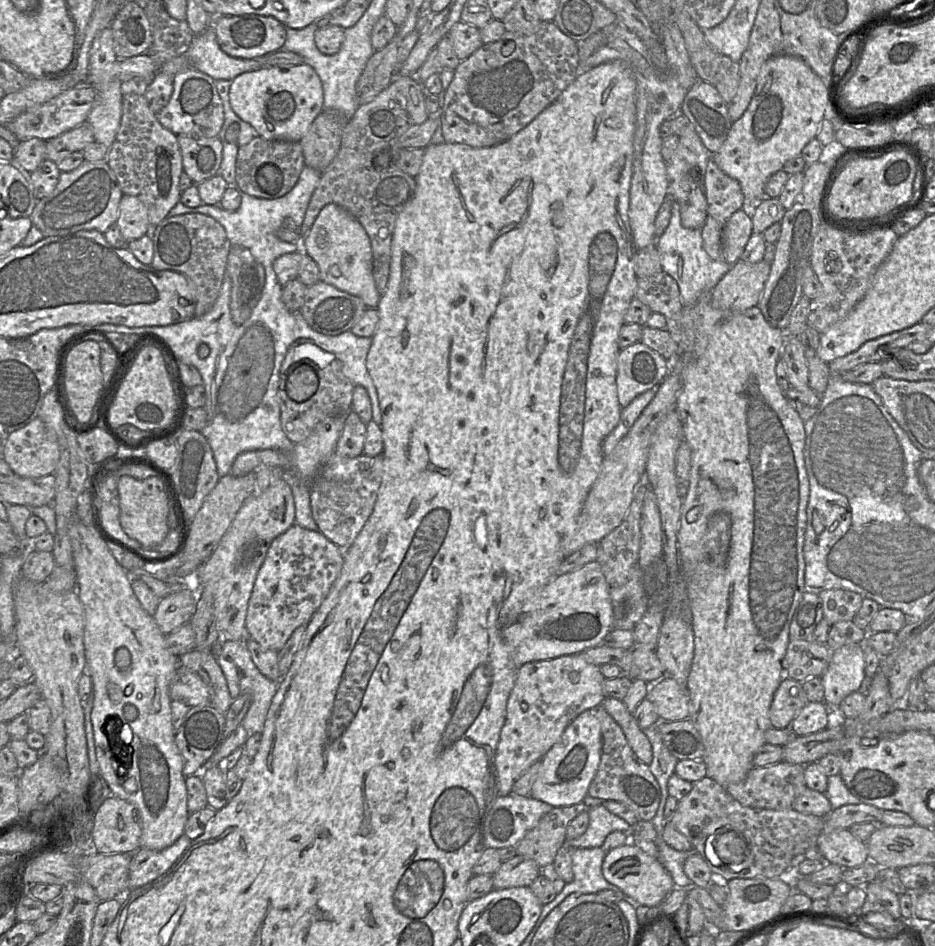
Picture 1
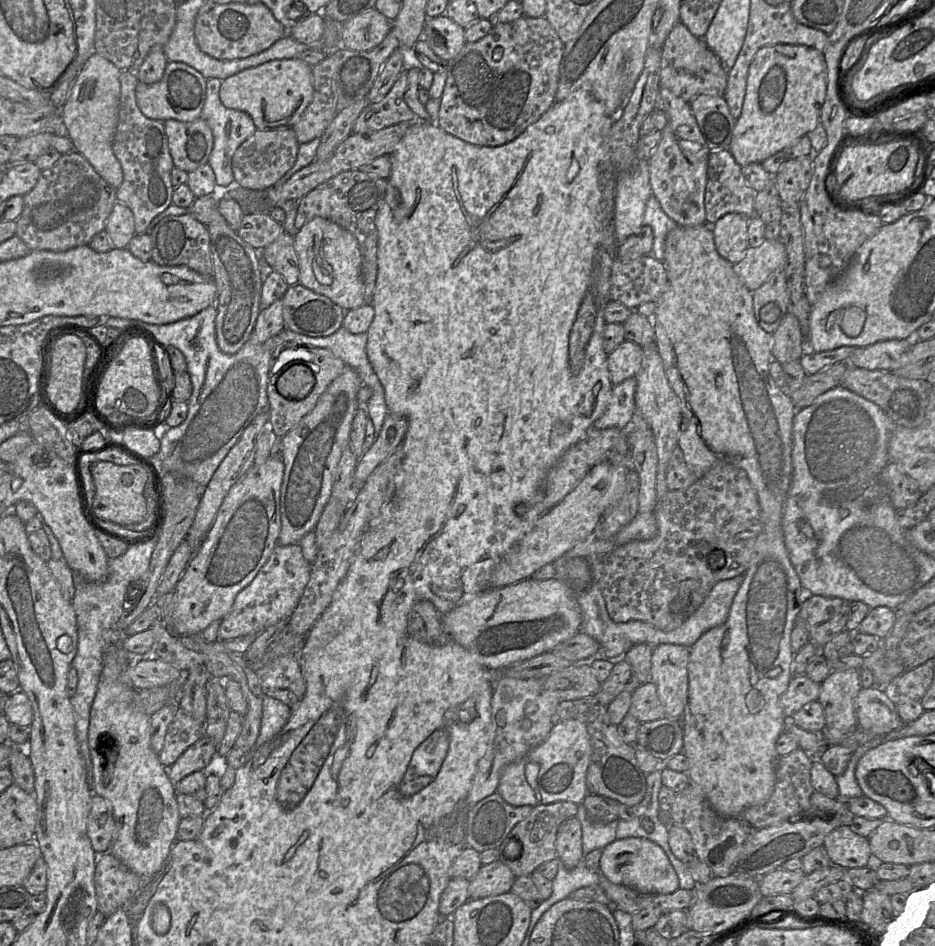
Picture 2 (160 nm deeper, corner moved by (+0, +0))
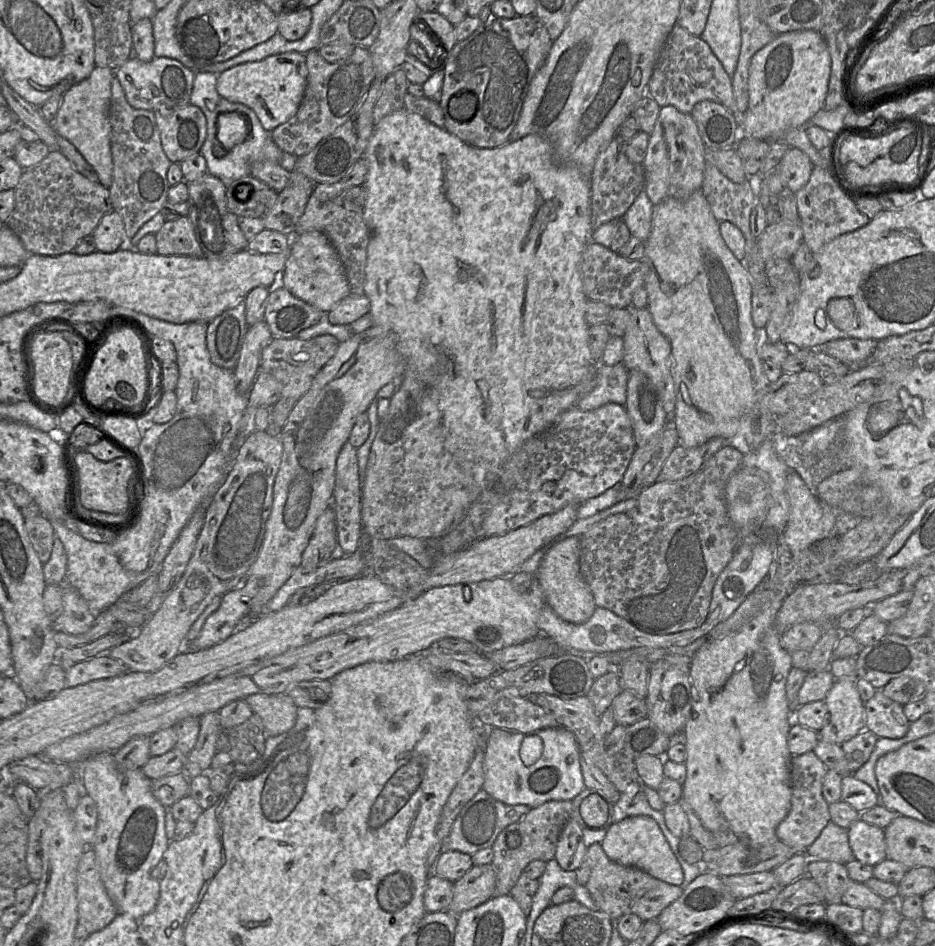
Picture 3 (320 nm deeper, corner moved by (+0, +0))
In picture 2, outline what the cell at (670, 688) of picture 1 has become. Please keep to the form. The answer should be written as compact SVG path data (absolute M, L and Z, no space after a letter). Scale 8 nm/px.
M646 681L632 691L628 714L637 718L640 723L666 717L664 707L658 696L657 687L654 683Z

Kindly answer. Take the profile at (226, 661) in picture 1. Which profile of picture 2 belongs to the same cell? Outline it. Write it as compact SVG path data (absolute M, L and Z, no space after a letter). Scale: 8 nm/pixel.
M264 696L260 731L255 745L250 749L251 753L278 734L290 716L291 707L275 698Z

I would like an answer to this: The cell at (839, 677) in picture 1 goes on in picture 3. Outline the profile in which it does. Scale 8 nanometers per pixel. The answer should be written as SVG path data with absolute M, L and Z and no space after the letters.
M835 679L824 699L828 720L818 732L821 740L842 745L866 729L864 702L858 692L856 679Z

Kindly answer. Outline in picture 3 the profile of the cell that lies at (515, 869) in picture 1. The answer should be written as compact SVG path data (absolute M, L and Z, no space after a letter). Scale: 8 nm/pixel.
M491 864L473 865L472 868L463 877L453 883L453 899L450 905L448 906L447 910L442 911L449 911L452 914L459 915L460 913L466 910L472 909L491 899L494 895L495 886L496 875Z

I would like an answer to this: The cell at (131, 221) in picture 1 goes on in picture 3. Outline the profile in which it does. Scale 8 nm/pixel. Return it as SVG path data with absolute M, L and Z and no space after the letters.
M115 210L103 216L91 235L96 250L103 253L116 252L127 238L123 219Z

